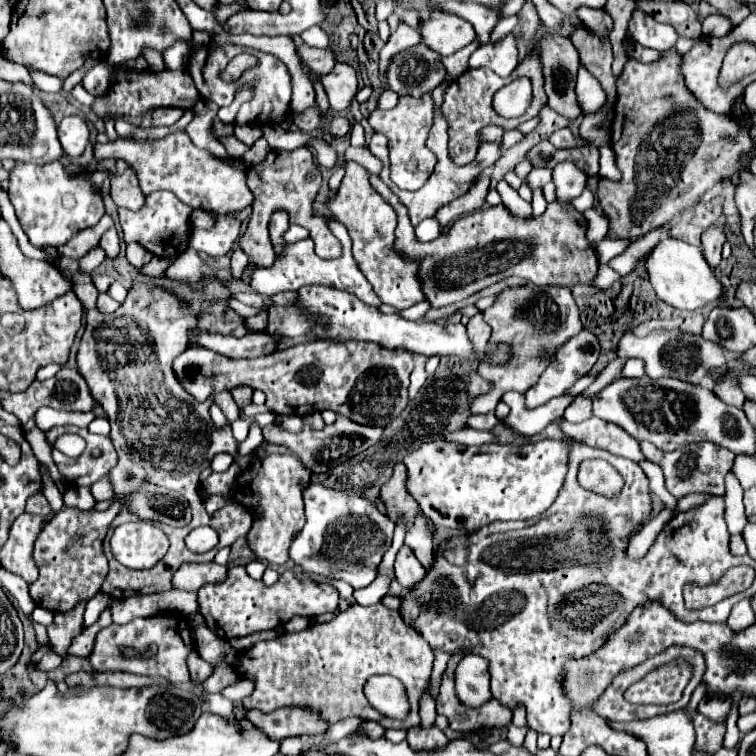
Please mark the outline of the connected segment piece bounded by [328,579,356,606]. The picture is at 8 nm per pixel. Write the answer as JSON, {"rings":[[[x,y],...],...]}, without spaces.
{"rings":[[[329,579],[328,581],[338,590],[340,598],[347,600],[350,606],[356,603],[353,598],[354,589],[351,585],[336,579]]]}

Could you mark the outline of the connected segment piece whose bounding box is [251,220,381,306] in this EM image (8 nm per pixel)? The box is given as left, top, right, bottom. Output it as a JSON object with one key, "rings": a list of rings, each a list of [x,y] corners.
{"rings":[[[333,220],[333,234],[339,238],[339,242],[343,244],[343,254],[335,260],[323,260],[315,254],[315,246],[311,238],[299,240],[295,244],[285,244],[283,252],[275,256],[273,266],[269,268],[257,268],[251,280],[251,288],[263,296],[275,296],[279,292],[287,292],[287,290],[299,290],[301,286],[307,284],[323,284],[323,286],[331,286],[331,288],[341,288],[347,290],[351,294],[355,294],[359,300],[363,300],[369,306],[379,306],[381,300],[377,298],[377,294],[373,292],[371,284],[365,280],[365,276],[361,276],[361,270],[357,268],[353,256],[351,256],[351,238],[347,234],[347,228]]]}

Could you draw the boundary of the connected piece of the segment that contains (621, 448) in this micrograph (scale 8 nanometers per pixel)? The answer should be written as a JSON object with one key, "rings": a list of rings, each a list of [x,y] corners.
{"rings":[[[589,418],[581,424],[573,424],[565,420],[560,426],[563,433],[593,448],[609,450],[611,454],[629,458],[633,462],[641,462],[645,458],[639,448],[639,442],[633,440],[633,436],[629,436],[623,428],[617,428],[617,424],[609,424],[601,418]]]}

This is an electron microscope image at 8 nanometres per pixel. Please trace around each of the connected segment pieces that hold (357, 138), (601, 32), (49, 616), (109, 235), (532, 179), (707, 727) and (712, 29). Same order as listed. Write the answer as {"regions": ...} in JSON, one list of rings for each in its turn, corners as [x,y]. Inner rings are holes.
{"regions":[[[[356,120],[352,123],[351,128],[351,146],[357,146],[357,148],[367,148],[367,142],[365,142],[365,138],[363,138],[363,128],[361,128],[361,124]]],[[[583,6],[578,10],[577,15],[585,26],[599,36],[608,37],[613,29],[613,20],[603,9]]],[[[36,606],[31,614],[31,618],[34,622],[48,626],[53,622],[54,613],[40,606]]],[[[114,227],[103,234],[103,238],[101,238],[99,246],[105,250],[107,257],[115,258],[118,256],[120,250],[120,238]]],[[[533,168],[531,172],[529,172],[529,176],[527,176],[527,182],[529,182],[529,186],[535,190],[535,188],[539,188],[539,186],[545,186],[547,182],[551,182],[553,178],[551,178],[551,168]]],[[[693,712],[693,726],[697,732],[695,748],[705,754],[715,754],[723,746],[725,736],[725,722],[713,722],[707,716]]],[[[719,12],[709,14],[709,16],[703,20],[703,34],[705,34],[705,36],[727,34],[727,32],[731,32],[733,28],[735,28],[735,24],[733,24],[727,16],[723,16],[723,14],[719,14]]]]}

